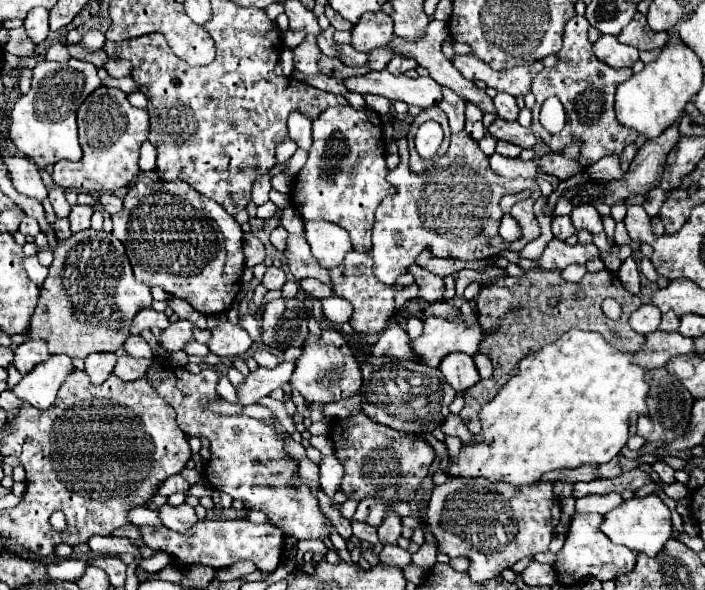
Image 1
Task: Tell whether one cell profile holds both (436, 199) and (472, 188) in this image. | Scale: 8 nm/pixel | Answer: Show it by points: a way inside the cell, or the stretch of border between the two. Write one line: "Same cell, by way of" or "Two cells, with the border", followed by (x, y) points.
Same cell, by way of (456, 200)

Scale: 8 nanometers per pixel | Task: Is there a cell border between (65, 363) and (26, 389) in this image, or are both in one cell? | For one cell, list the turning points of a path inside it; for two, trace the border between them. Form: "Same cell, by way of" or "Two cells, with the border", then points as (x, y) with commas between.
Same cell, by way of (43, 378)

